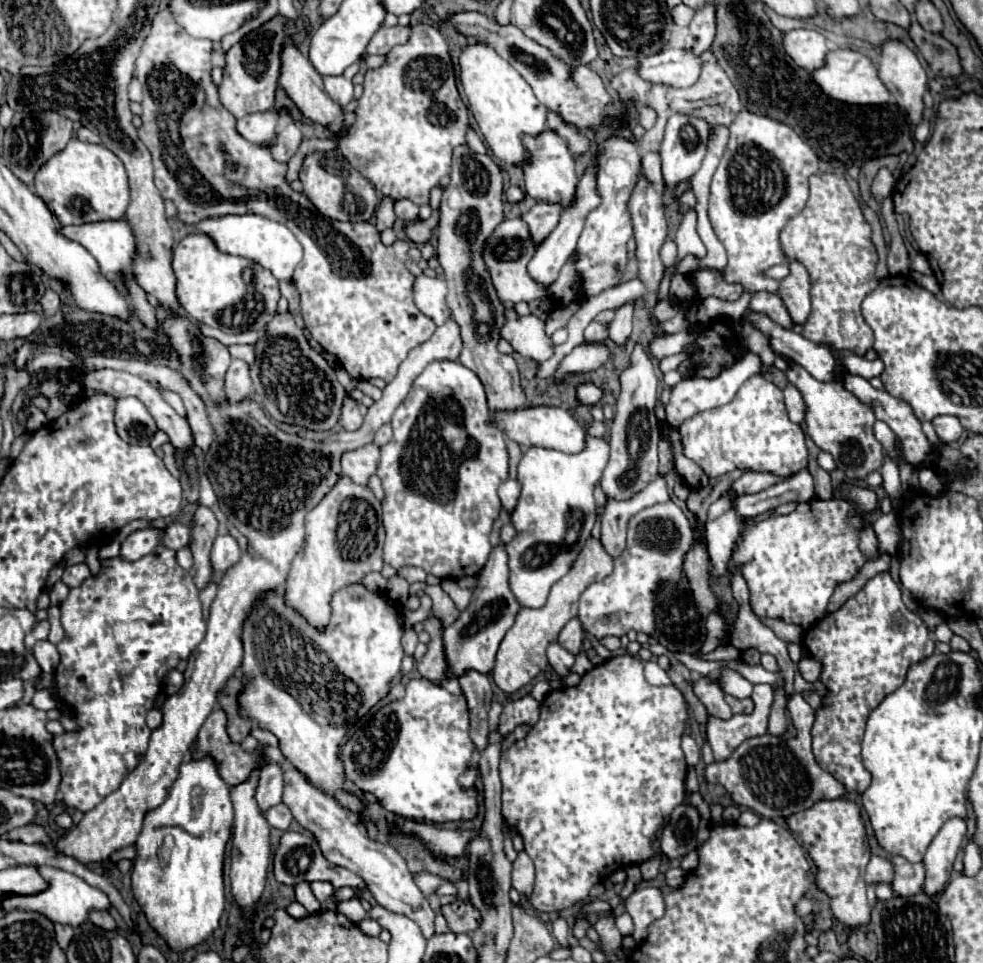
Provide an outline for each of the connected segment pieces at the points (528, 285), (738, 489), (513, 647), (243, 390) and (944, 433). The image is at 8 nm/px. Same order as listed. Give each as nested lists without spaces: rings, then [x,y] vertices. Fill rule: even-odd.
[[[519,217],[503,221],[493,231],[493,235],[485,241],[483,261],[489,269],[493,287],[497,291],[501,303],[509,303],[509,305],[515,305],[515,303],[521,303],[521,301],[529,303],[533,299],[541,299],[541,297],[547,295],[547,289],[543,289],[539,283],[533,283],[533,279],[529,279],[529,273],[527,273],[527,263],[533,257],[535,249],[537,247],[533,247],[533,241],[529,239],[529,231],[527,231],[525,223],[521,223]]]
[[[747,471],[743,473],[737,481],[733,481],[731,485],[731,491],[735,495],[745,495],[745,493],[757,493],[757,491],[763,491],[765,487],[771,487],[775,483],[779,483],[783,479],[777,479],[775,475],[757,475],[753,471]]]
[[[589,539],[585,543],[585,547],[581,549],[577,561],[571,565],[569,573],[551,587],[547,603],[539,609],[523,607],[517,613],[515,623],[505,633],[505,637],[497,649],[497,657],[495,657],[493,681],[503,693],[515,693],[521,687],[525,687],[531,679],[535,679],[541,671],[547,671],[547,667],[549,667],[547,645],[551,641],[557,641],[557,635],[563,629],[563,625],[577,615],[579,595],[585,591],[585,587],[589,587],[595,581],[605,579],[609,575],[609,571],[613,571],[613,559],[609,559],[609,555],[605,555],[605,549],[601,547],[601,543],[597,539]]]
[[[233,359],[227,373],[225,373],[225,403],[235,405],[241,403],[245,399],[247,393],[253,391],[251,387],[251,379],[249,379],[249,365],[245,361]]]
[[[941,415],[941,417],[933,419],[931,423],[933,423],[933,427],[935,427],[935,431],[943,443],[955,443],[963,433],[959,419],[953,415]]]

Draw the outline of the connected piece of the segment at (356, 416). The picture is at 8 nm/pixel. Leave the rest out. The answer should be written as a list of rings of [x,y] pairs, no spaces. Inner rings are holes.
[[[347,399],[345,403],[343,403],[343,413],[341,413],[341,427],[345,429],[345,431],[357,431],[359,427],[361,427],[361,423],[363,423],[363,415],[361,415],[361,411],[359,411],[359,405],[355,403],[355,401],[351,401],[351,399]]]

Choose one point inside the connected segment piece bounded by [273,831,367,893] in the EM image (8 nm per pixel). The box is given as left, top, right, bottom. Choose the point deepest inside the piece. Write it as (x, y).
(297, 859)

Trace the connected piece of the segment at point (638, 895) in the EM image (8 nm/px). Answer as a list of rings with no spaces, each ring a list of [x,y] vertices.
[[[639,887],[625,899],[627,913],[633,917],[635,931],[633,937],[641,943],[647,935],[647,927],[665,913],[663,895],[657,887]]]

